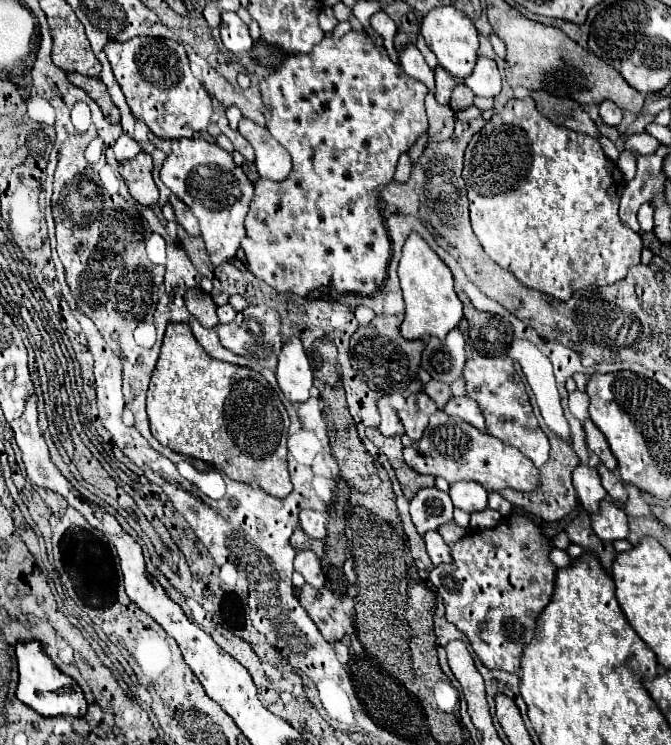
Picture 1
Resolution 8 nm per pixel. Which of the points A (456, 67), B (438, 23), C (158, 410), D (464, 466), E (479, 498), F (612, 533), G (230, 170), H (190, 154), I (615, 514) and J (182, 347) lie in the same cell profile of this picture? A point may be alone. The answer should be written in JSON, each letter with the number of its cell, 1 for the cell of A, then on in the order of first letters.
{"A":1,"B":1,"C":2,"D":3,"E":4,"F":5,"G":6,"H":6,"I":5,"J":2}

